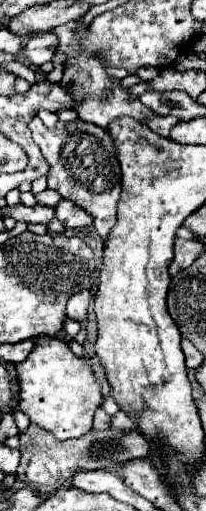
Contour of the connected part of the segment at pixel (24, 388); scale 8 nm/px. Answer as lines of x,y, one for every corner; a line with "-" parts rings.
40,336
30,356
16,364
20,380
20,410
38,426
52,432
58,440
84,436
92,430
94,412
102,404
102,390
92,368
72,354
60,338

